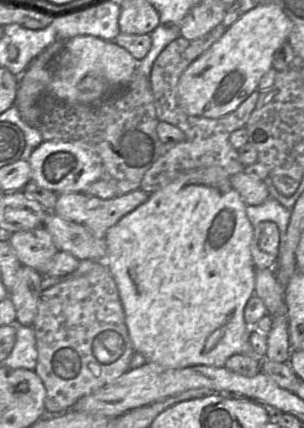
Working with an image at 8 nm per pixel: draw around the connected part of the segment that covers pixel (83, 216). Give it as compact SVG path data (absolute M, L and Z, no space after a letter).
M140 189L111 199L100 199L84 192L61 193L52 212L86 227L98 238L105 238L113 225L143 204L149 195Z

